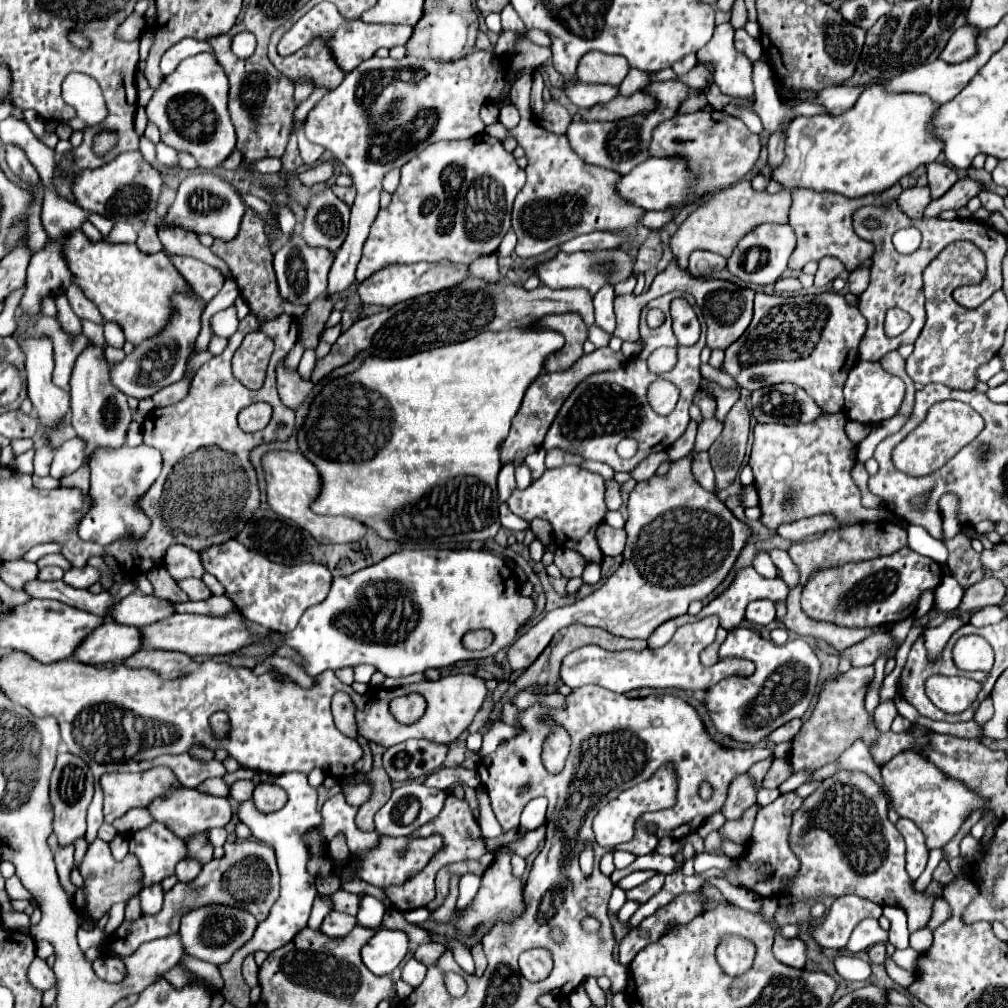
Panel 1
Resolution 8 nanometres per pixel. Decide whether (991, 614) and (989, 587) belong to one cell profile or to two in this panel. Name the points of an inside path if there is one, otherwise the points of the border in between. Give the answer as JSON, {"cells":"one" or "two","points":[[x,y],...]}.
{"cells":"two","points":[[970,623],[971,615],[974,612],[979,611],[979,609],[991,605],[1000,606]]}

